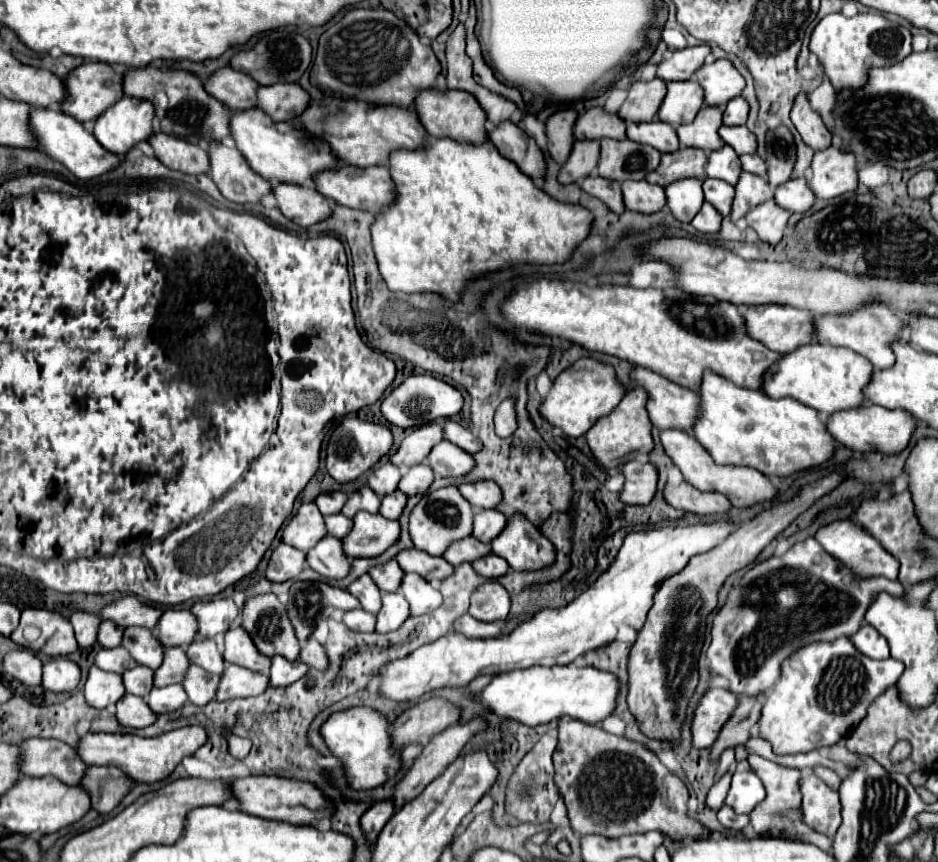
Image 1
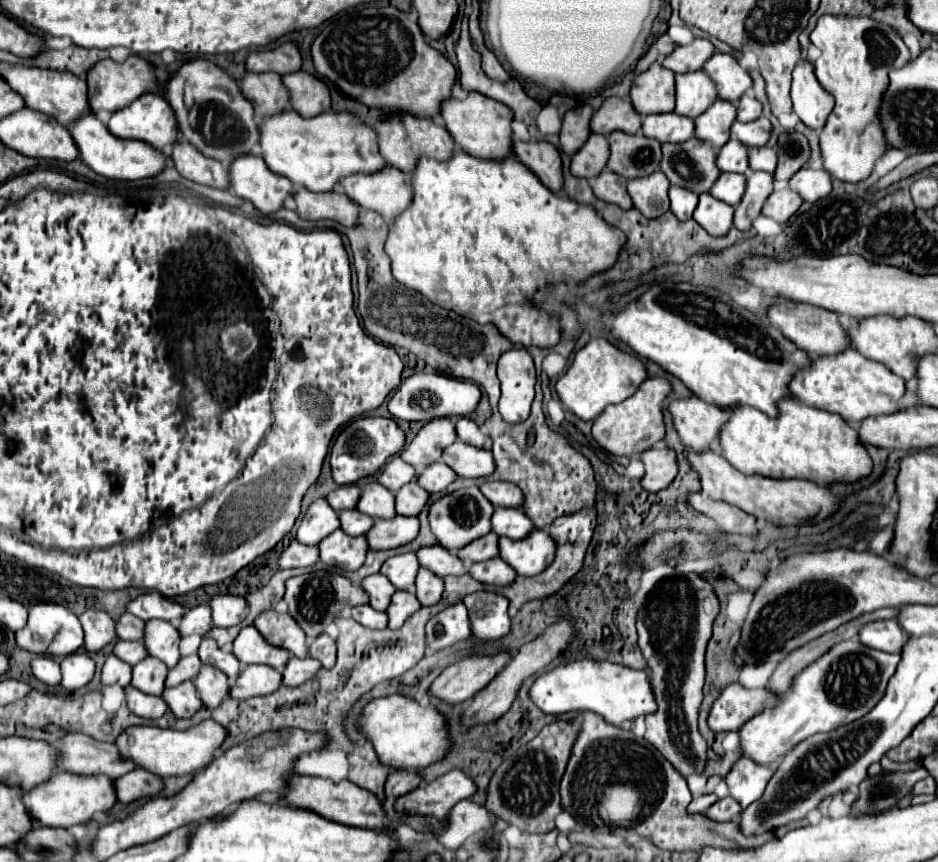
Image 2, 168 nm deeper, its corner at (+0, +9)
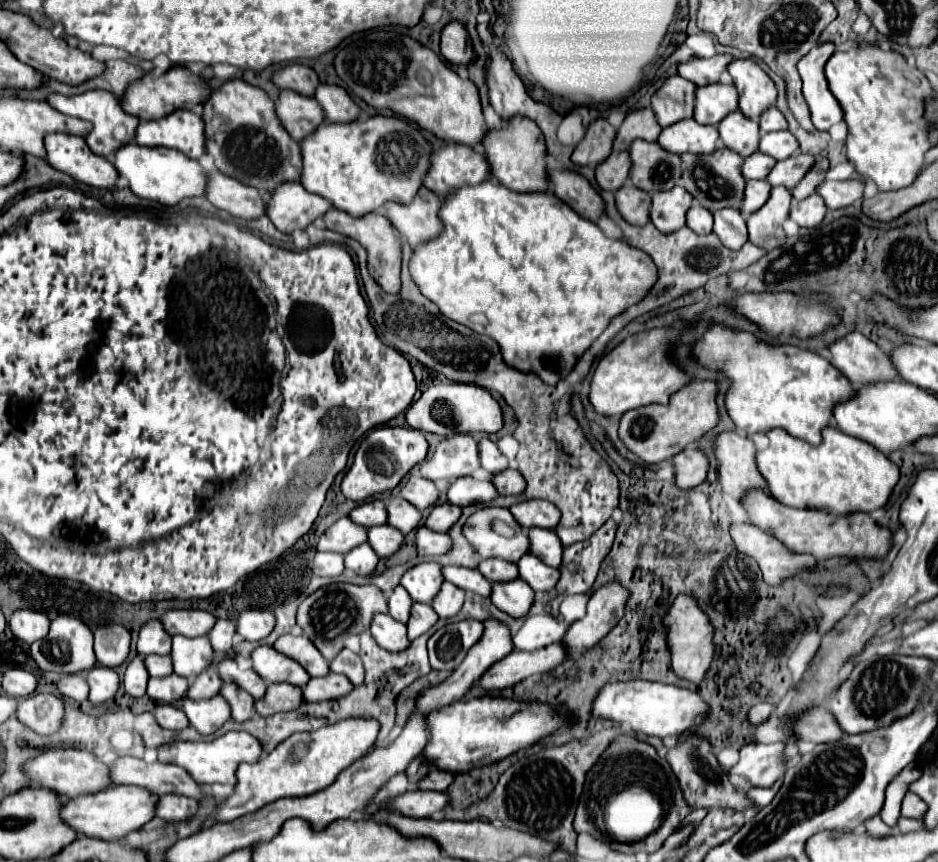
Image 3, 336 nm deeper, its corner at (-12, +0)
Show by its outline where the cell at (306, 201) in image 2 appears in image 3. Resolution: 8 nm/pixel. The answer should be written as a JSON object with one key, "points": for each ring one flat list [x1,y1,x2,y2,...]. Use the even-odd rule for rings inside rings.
{"points":[[332,208,330,212,324,214,324,222,326,228,344,234,348,238,358,240,366,252,368,252,368,272,370,276,390,294,400,292,400,266,402,266,402,240,396,232,396,228,392,226,392,222,382,214,382,212,374,212,374,214,366,214,364,218,352,218,350,214]]}

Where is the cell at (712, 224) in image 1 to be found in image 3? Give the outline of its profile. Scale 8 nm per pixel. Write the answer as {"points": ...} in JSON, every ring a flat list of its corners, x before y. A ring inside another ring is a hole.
{"points":[[734,208,714,212,714,232,718,234,720,242,730,250,738,250,748,242,744,216]]}

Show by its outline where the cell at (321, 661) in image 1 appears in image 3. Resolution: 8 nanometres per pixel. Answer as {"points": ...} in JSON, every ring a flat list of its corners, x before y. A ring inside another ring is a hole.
{"points":[[344,648,332,662,330,662,330,670,336,674,344,674,350,678,350,682,354,686,360,686,364,682,364,666,358,654,350,652,348,648]]}

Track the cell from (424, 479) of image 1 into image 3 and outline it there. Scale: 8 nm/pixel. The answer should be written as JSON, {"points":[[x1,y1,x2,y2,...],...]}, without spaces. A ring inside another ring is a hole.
{"points":[[466,476,466,478,458,478,450,484,448,490,448,500,450,504,456,506,470,506,470,504,488,504,494,498,498,498,498,492,494,488,494,484,490,484,492,480,484,478,478,480,474,476]]}

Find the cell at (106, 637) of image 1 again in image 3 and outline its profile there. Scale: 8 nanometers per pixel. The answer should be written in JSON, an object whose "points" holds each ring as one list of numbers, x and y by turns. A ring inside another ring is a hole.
{"points":[[150,620,142,626,140,638,138,638,138,654,170,654,172,650,172,636,164,630,160,620]]}

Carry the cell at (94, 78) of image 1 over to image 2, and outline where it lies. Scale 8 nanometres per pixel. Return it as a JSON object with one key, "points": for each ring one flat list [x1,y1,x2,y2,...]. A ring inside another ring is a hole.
{"points":[[130,55,124,63,118,63,114,59,102,59,98,61,92,69,88,69,88,105,94,113,98,113,100,109,106,111,118,111,122,107,126,107,126,103,130,103,130,99,136,99,138,95,142,95,144,91,162,91,160,81,156,79,152,65,148,65,142,57,138,55]]}

